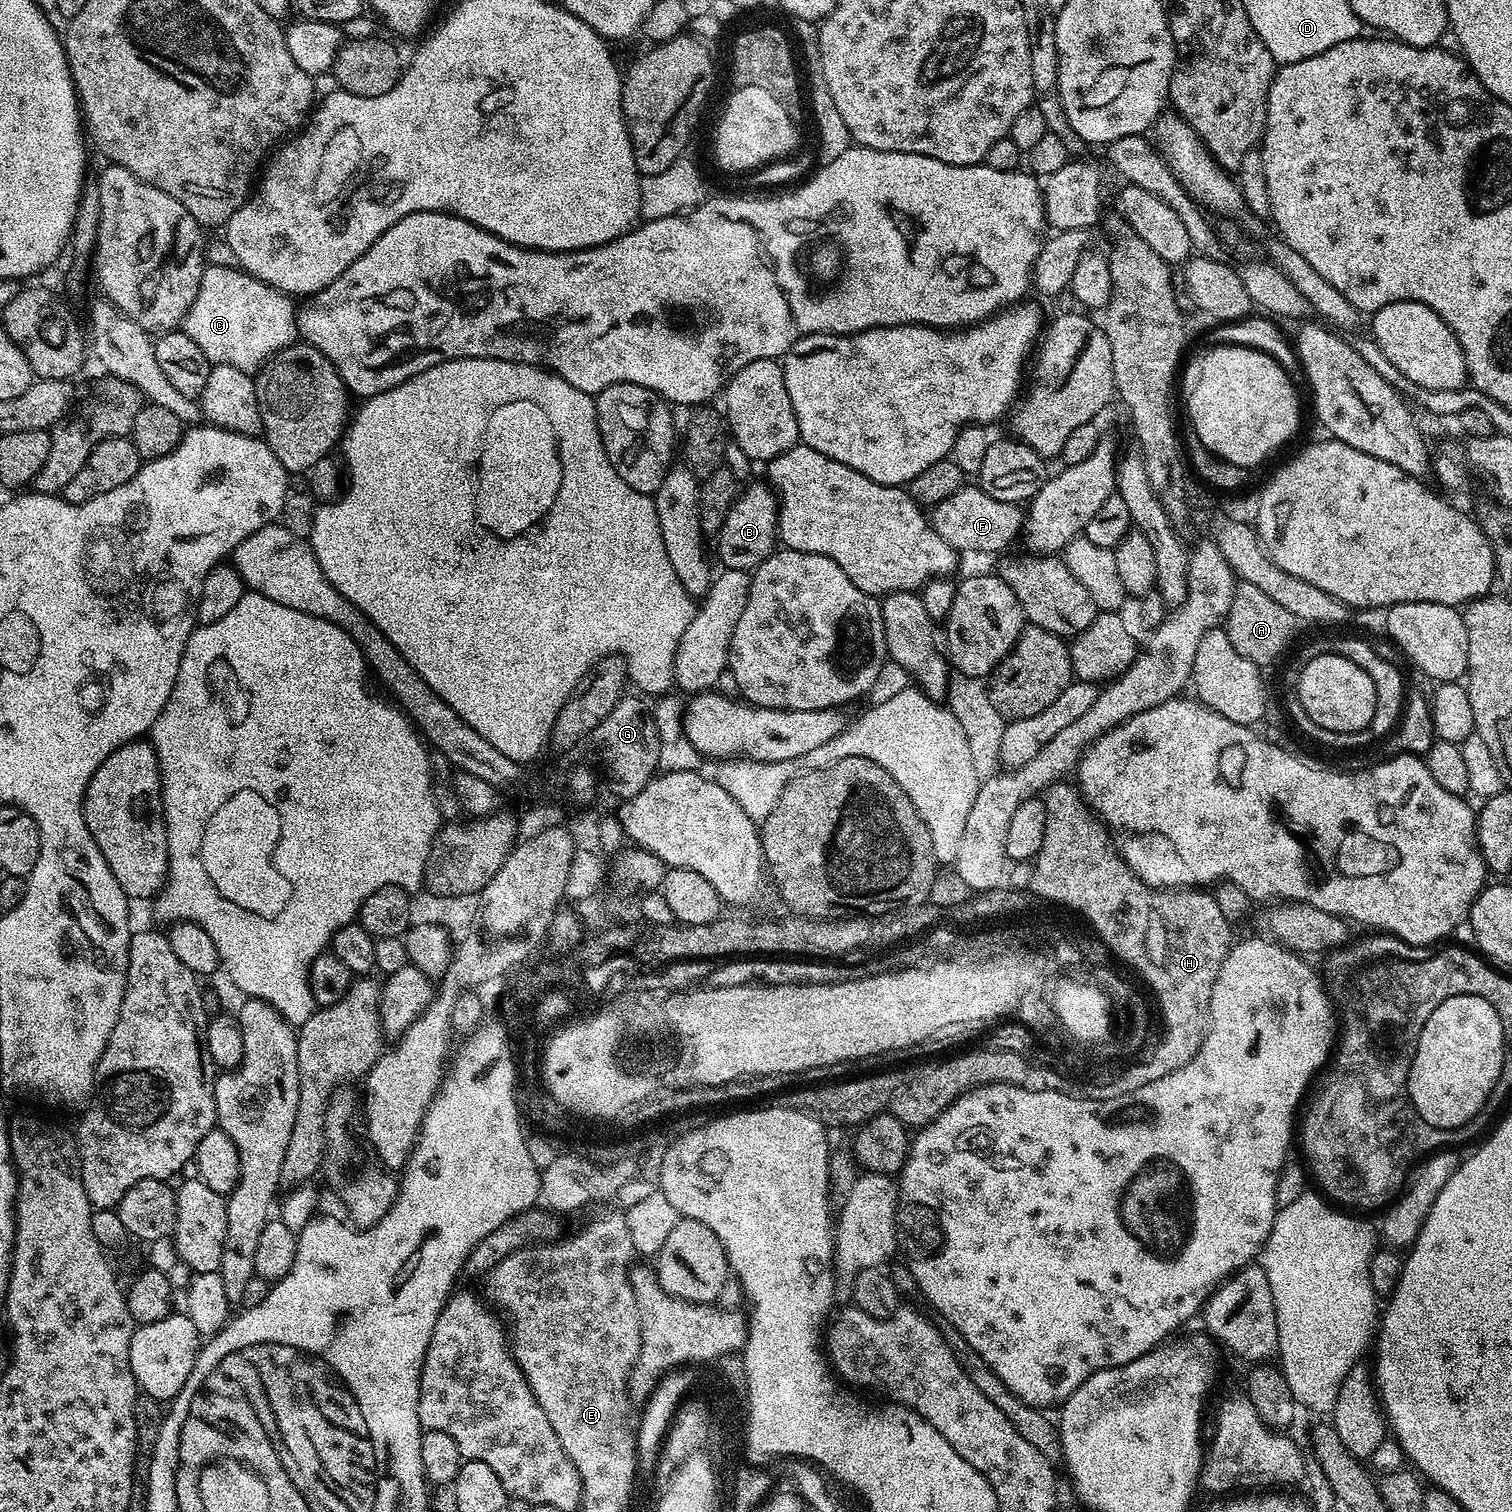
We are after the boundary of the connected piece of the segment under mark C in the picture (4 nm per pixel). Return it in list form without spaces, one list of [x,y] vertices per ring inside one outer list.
[[[207,265],[198,296],[184,317],[182,330],[201,347],[210,364],[234,366],[252,374],[298,336],[297,309],[287,293],[255,279],[243,269]]]

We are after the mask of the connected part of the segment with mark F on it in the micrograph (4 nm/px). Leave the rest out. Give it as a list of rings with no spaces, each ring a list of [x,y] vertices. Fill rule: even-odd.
[[[965,486],[958,494],[950,494],[946,502],[938,502],[930,512],[932,528],[955,548],[957,553],[1000,552],[1011,546],[1024,531],[1026,512],[1014,502],[998,502],[978,486]]]

